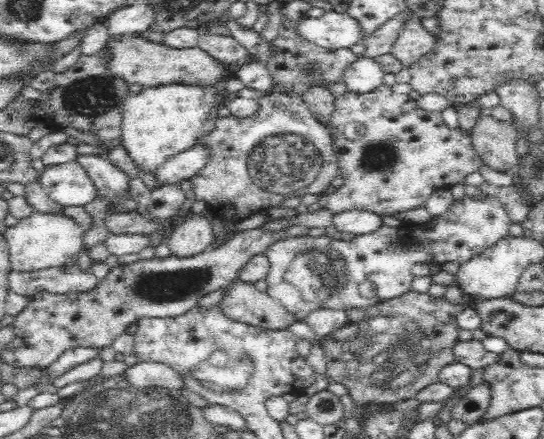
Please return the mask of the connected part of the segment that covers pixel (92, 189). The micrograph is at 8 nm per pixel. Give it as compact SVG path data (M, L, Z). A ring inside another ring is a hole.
M77 160L45 166L39 183L46 195L61 207L85 206L98 195L99 185L89 179Z

